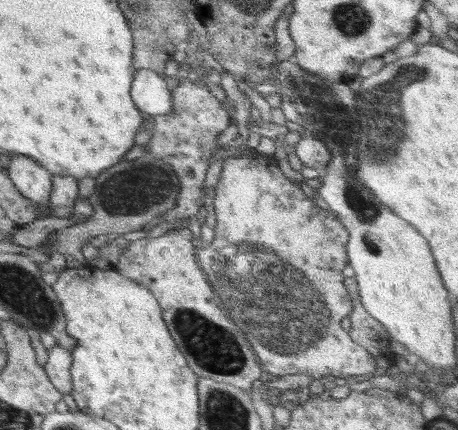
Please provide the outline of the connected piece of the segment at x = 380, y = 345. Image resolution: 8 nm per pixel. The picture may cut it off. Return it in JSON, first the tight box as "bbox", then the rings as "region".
{"bbox":[343,277,398,377],"region":[[[345,277],[343,285],[352,298],[353,310],[349,313],[351,329],[349,337],[353,343],[362,346],[370,355],[373,355],[377,369],[372,373],[373,377],[386,374],[393,368],[398,358],[392,352],[391,338],[386,328],[376,321],[361,304],[358,295],[358,284],[355,277]]]}

